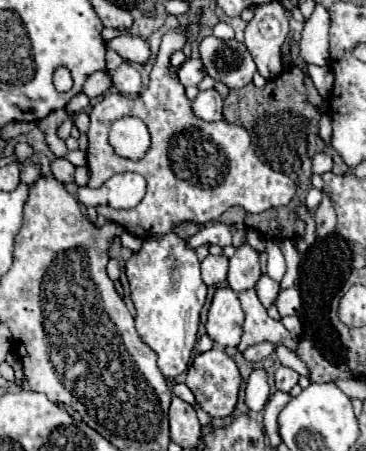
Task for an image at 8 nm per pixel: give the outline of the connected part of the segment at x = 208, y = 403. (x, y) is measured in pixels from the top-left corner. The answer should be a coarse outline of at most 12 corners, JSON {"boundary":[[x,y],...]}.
{"boundary":[[221,349],[193,359],[187,387],[211,417],[235,411],[241,373]]}

